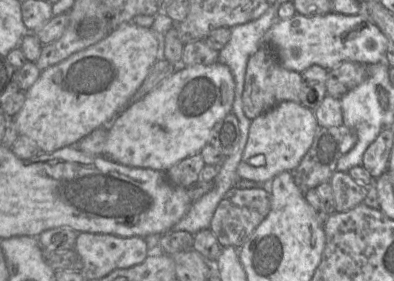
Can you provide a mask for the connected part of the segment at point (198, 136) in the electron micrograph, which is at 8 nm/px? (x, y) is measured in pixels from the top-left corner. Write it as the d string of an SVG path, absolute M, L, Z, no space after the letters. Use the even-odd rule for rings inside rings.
M216 62L211 65L178 66L176 71L151 92L127 106L108 124L103 155L122 165L166 172L185 158L201 152L208 144L214 125L232 113L235 81L230 69Z

